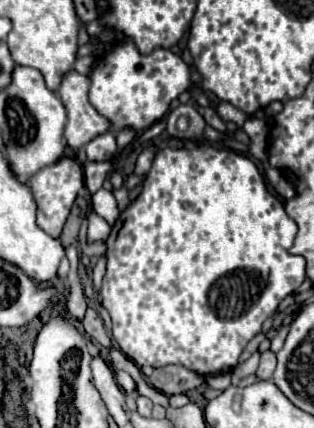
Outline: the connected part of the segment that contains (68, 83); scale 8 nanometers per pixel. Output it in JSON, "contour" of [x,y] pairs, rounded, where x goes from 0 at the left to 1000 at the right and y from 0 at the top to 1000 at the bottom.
{"contour":[[[223,166],[185,208],[185,222],[217,264],[204,320],[229,348],[268,343],[299,320],[331,315],[357,301],[357,287],[287,245],[280,208],[287,185],[242,166]]]}

